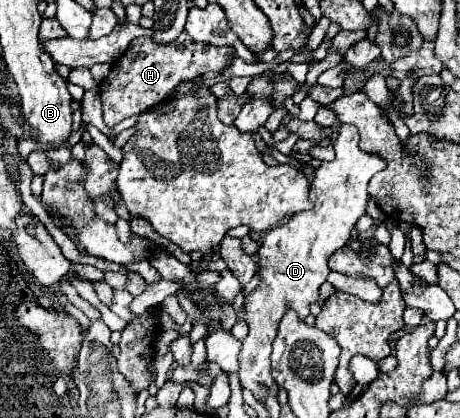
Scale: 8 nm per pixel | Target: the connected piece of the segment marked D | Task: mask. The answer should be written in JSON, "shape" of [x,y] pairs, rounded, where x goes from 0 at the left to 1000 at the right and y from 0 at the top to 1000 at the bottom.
{"shape":[[[746,297],[733,321],[737,325],[724,344],[728,383],[698,392],[680,426],[680,502],[646,507],[624,531],[585,550],[559,598],[567,679],[533,718],[541,799],[520,842],[520,909],[524,923],[541,928],[563,962],[576,962],[580,947],[602,947],[607,938],[607,919],[589,900],[585,852],[615,751],[624,742],[641,742],[650,766],[672,756],[672,732],[693,718],[693,684],[720,651],[711,632],[715,617],[750,589],[772,531],[798,507],[798,440],[807,421],[837,402],[837,388],[824,373],[798,368],[780,354],[772,301]]]}

